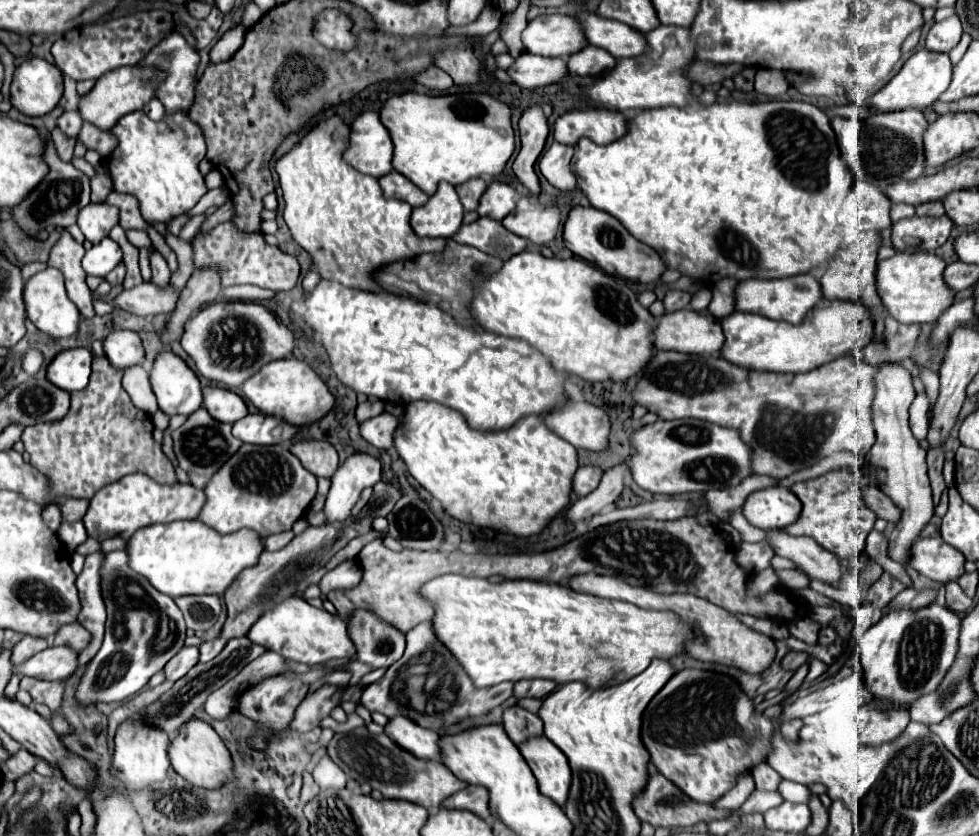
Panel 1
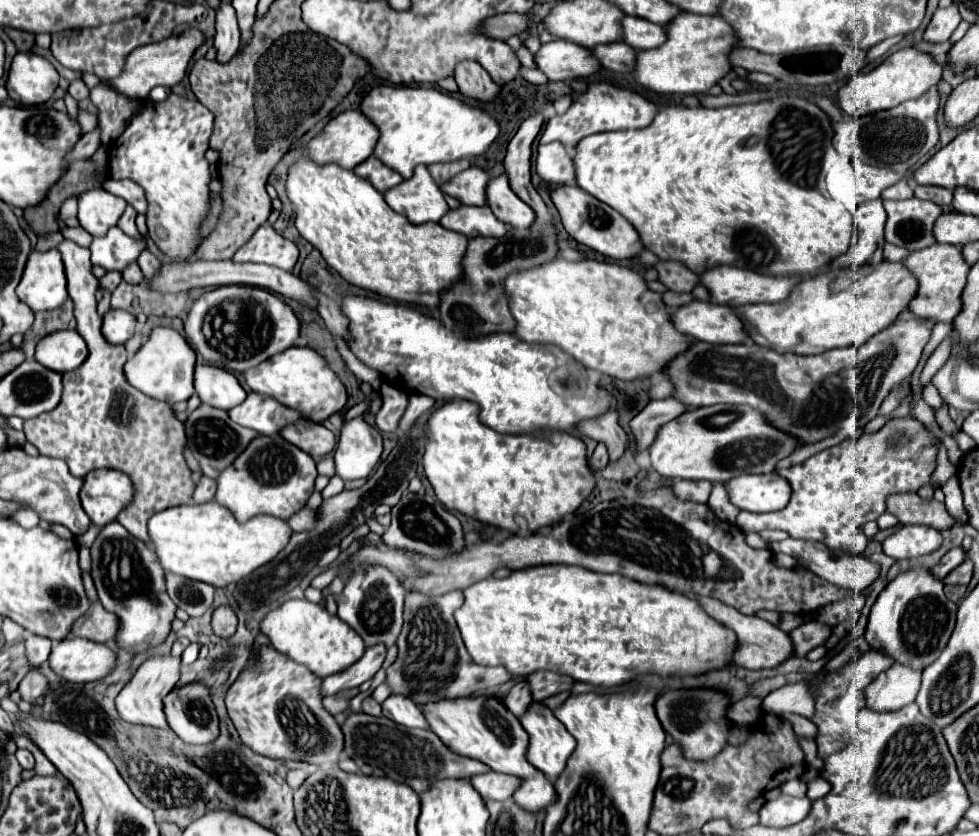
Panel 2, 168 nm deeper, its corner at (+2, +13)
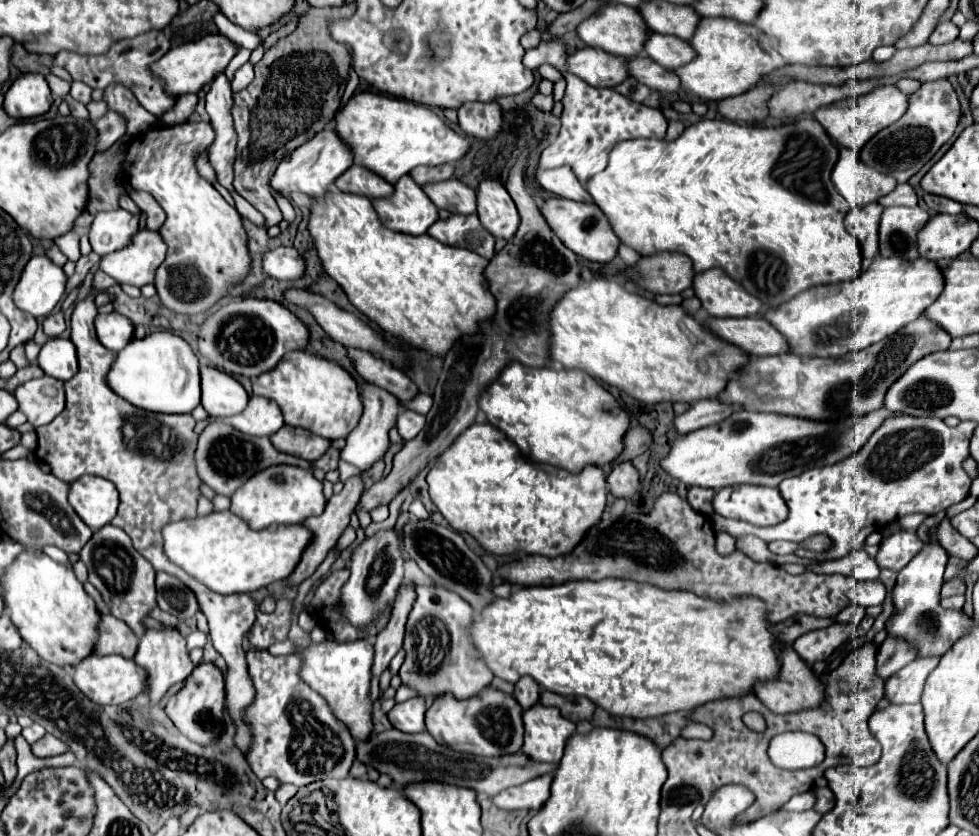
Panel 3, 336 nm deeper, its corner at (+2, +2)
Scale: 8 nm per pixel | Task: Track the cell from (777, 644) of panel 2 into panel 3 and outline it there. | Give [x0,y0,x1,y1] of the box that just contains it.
[757,644,823,714]

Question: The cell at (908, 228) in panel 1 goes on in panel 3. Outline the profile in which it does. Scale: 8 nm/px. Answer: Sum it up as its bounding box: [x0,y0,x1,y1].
[879,206,929,260]

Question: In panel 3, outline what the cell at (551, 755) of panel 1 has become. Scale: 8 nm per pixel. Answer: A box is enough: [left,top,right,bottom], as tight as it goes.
[523,704,575,764]

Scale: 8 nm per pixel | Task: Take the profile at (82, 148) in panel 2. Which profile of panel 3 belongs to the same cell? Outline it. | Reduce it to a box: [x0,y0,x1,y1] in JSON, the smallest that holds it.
[95,112,125,152]

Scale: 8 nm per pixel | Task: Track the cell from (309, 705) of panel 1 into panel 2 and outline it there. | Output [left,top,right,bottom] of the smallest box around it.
[323,645,387,695]

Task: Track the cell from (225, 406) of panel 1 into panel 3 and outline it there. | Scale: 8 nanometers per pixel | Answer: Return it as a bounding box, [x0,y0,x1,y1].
[201,366,247,416]

